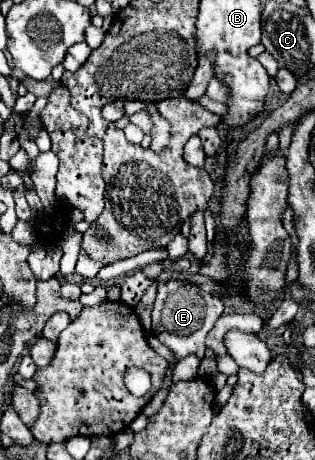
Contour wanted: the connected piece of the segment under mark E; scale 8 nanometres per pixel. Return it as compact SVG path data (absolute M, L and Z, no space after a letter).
M167 280L167 282L159 284L157 300L155 300L155 306L153 306L153 316L151 316L153 334L173 354L173 360L169 362L169 368L167 368L167 374L165 374L165 380L163 380L163 388L171 386L171 374L173 374L175 362L179 362L181 358L191 356L191 354L195 354L197 358L203 358L203 354L205 354L205 336L213 328L215 320L221 314L223 314L221 298L199 290L197 286L193 286L187 280Z

